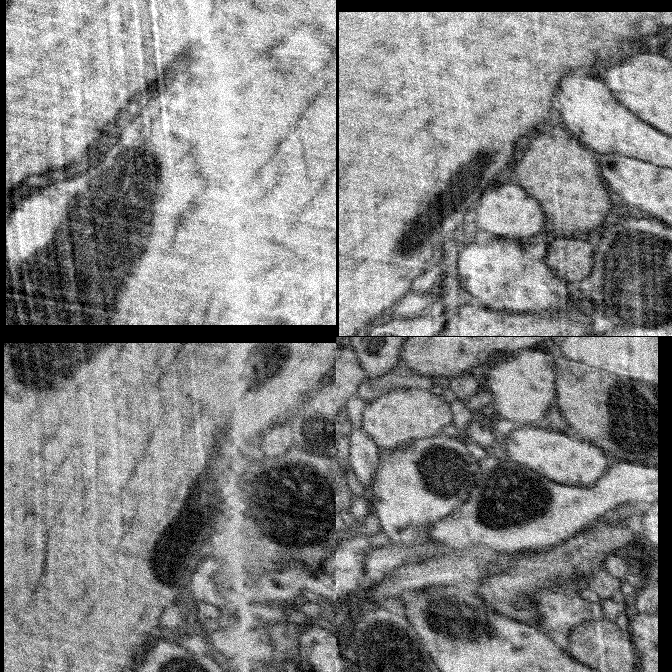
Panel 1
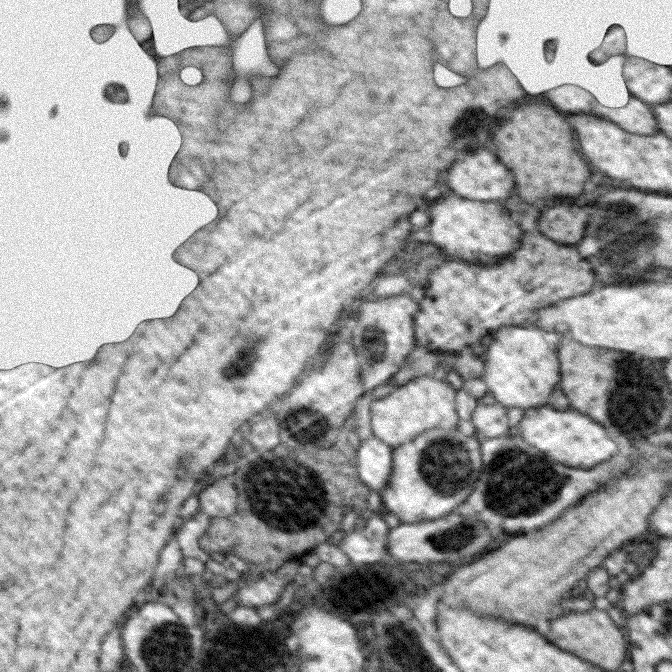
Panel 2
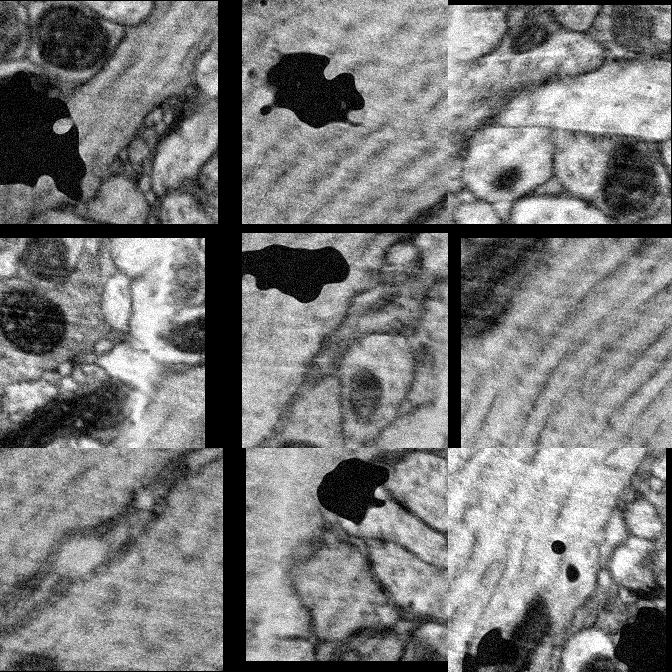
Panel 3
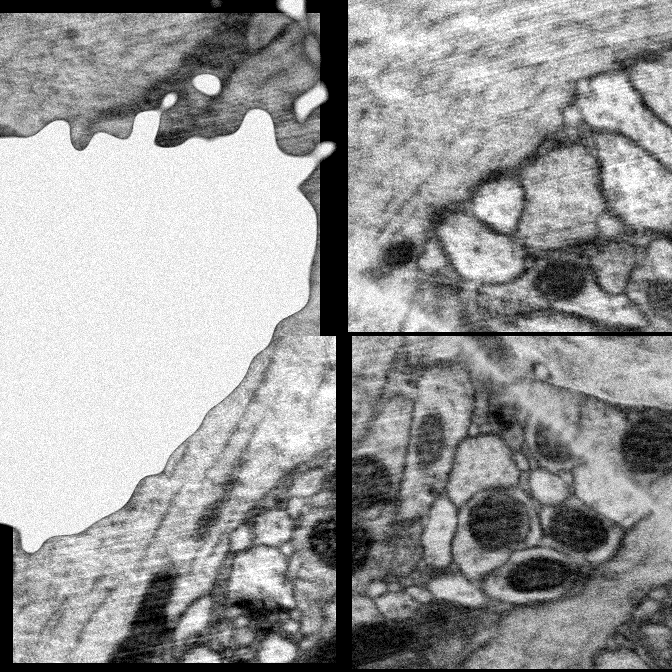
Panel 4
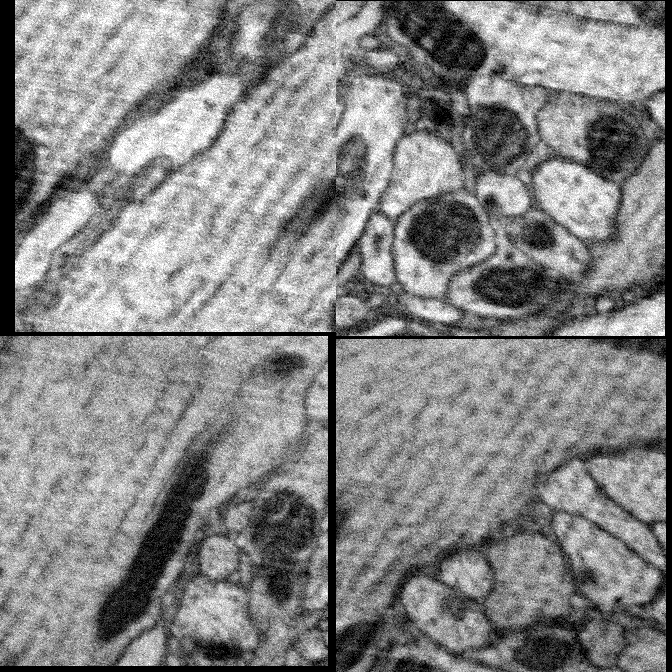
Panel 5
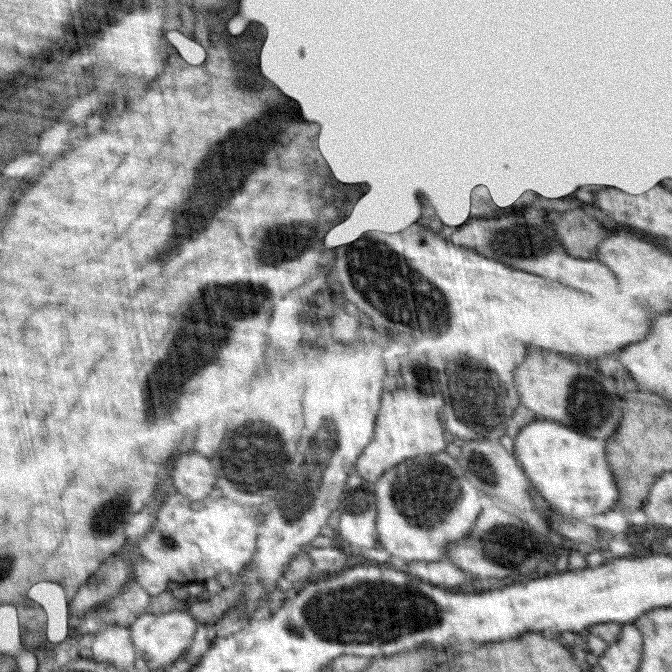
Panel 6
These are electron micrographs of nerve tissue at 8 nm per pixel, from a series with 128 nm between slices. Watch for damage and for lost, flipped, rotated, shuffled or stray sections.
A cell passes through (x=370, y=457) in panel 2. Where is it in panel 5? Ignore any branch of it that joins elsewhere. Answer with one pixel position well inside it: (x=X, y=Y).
(x=376, y=246)

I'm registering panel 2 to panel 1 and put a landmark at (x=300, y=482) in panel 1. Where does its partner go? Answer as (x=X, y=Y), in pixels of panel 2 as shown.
(x=291, y=467)

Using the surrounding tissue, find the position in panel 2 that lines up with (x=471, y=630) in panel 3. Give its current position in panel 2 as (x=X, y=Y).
(x=33, y=614)

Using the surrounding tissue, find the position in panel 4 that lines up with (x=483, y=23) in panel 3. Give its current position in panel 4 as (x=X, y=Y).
(x=510, y=258)

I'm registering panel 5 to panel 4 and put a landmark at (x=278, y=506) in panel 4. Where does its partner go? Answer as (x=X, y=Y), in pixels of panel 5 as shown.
(x=221, y=539)

